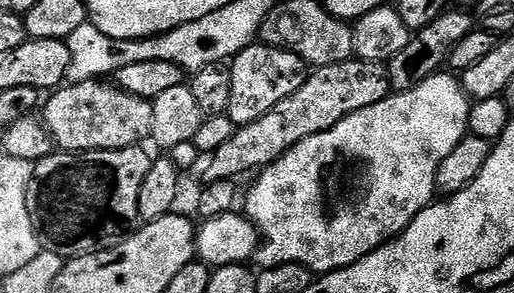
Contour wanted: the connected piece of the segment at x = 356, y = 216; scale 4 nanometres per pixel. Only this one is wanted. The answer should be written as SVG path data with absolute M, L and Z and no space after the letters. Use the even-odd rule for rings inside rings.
M441 72L430 76L425 82L415 86L413 90L393 92L388 95L386 100L382 100L378 104L370 104L370 108L362 108L362 112L347 114L342 121L334 124L334 128L330 128L326 132L318 132L314 136L302 140L298 145L291 146L277 162L273 162L271 166L266 166L259 171L257 178L260 179L249 188L248 199L245 202L243 199L242 202L243 213L260 231L262 239L260 249L254 255L255 265L260 270L269 270L282 264L298 264L305 266L307 270L311 270L313 275L323 276L362 260L362 256L374 252L379 246L389 242L391 238L397 238L414 220L414 216L418 216L418 212L422 212L426 207L431 206L437 197L436 173L438 172L438 164L442 164L442 160L446 160L446 156L450 156L450 152L454 152L454 147L462 139L468 137L469 105L469 96L461 88L459 77L448 72Z

